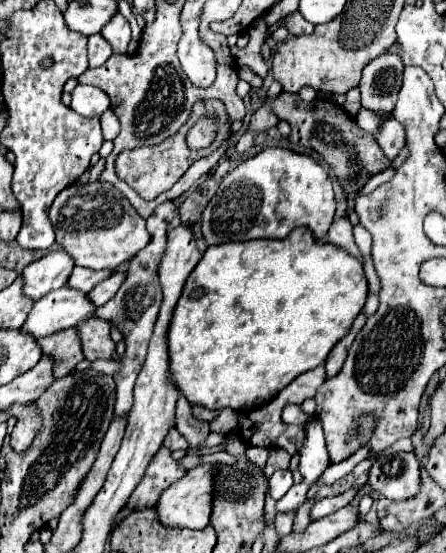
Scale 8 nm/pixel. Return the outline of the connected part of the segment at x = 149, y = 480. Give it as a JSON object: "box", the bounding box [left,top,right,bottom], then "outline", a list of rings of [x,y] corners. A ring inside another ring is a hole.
{"box":[128,450,186,510],"outline":[[[160,450],[152,458],[152,462],[150,462],[150,466],[148,466],[148,470],[146,470],[142,482],[140,482],[140,486],[130,496],[128,508],[130,510],[142,510],[146,506],[154,506],[158,502],[160,494],[172,482],[178,482],[184,474],[186,474],[186,470],[172,458],[170,450]]]}

